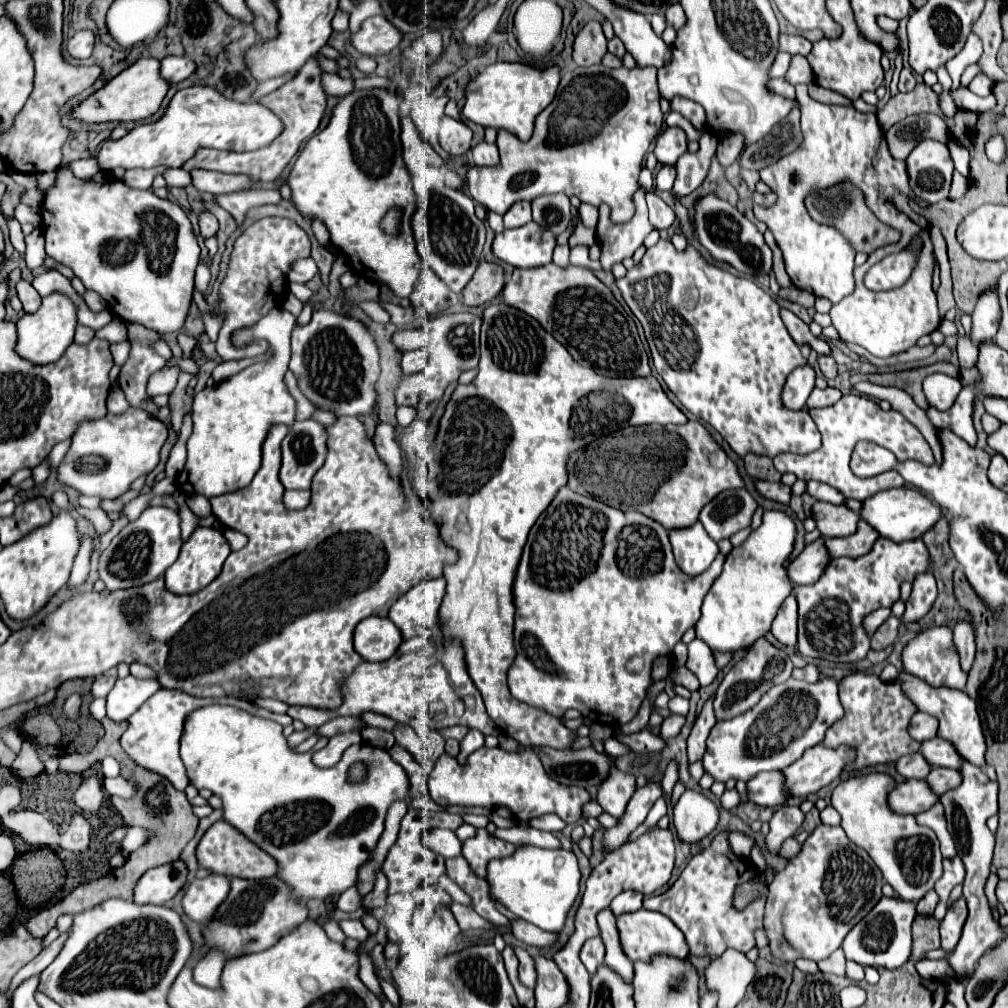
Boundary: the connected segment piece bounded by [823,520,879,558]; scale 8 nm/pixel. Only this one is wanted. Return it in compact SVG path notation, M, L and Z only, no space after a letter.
M859 520L857 532L853 536L823 538L823 540L825 540L825 548L831 558L839 558L839 556L857 558L857 556L863 556L865 552L869 552L877 538L879 538L879 534L865 520Z

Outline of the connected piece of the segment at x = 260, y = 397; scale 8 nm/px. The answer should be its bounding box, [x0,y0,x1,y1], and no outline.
[175,308,295,498]

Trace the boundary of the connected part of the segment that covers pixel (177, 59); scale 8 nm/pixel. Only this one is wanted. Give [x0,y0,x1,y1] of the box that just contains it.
[161,56,195,84]

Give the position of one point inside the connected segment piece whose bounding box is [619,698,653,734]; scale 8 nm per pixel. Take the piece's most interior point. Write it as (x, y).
(640, 721)

